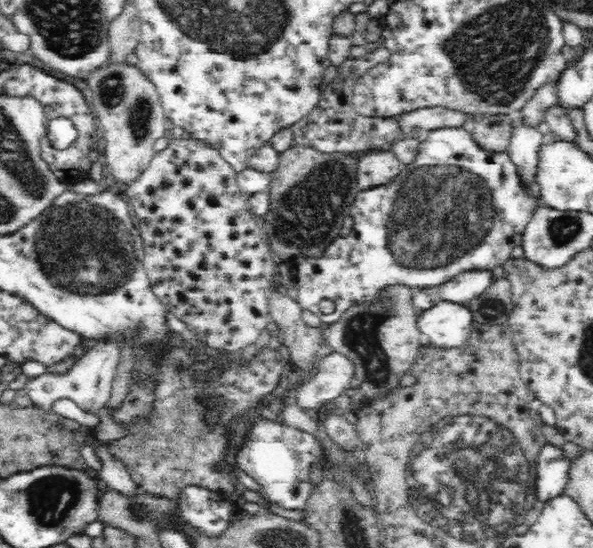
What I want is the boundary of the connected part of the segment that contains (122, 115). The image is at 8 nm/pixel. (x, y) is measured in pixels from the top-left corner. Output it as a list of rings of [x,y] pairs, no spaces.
[[[128,63],[121,65],[108,64],[93,71],[89,75],[89,102],[88,105],[95,115],[98,126],[105,131],[105,147],[100,148],[101,161],[109,168],[111,176],[115,178],[115,188],[122,191],[140,180],[145,169],[149,168],[155,155],[154,145],[159,138],[163,138],[169,127],[169,122],[163,113],[161,96],[158,94],[155,85],[143,75],[138,66]]]

